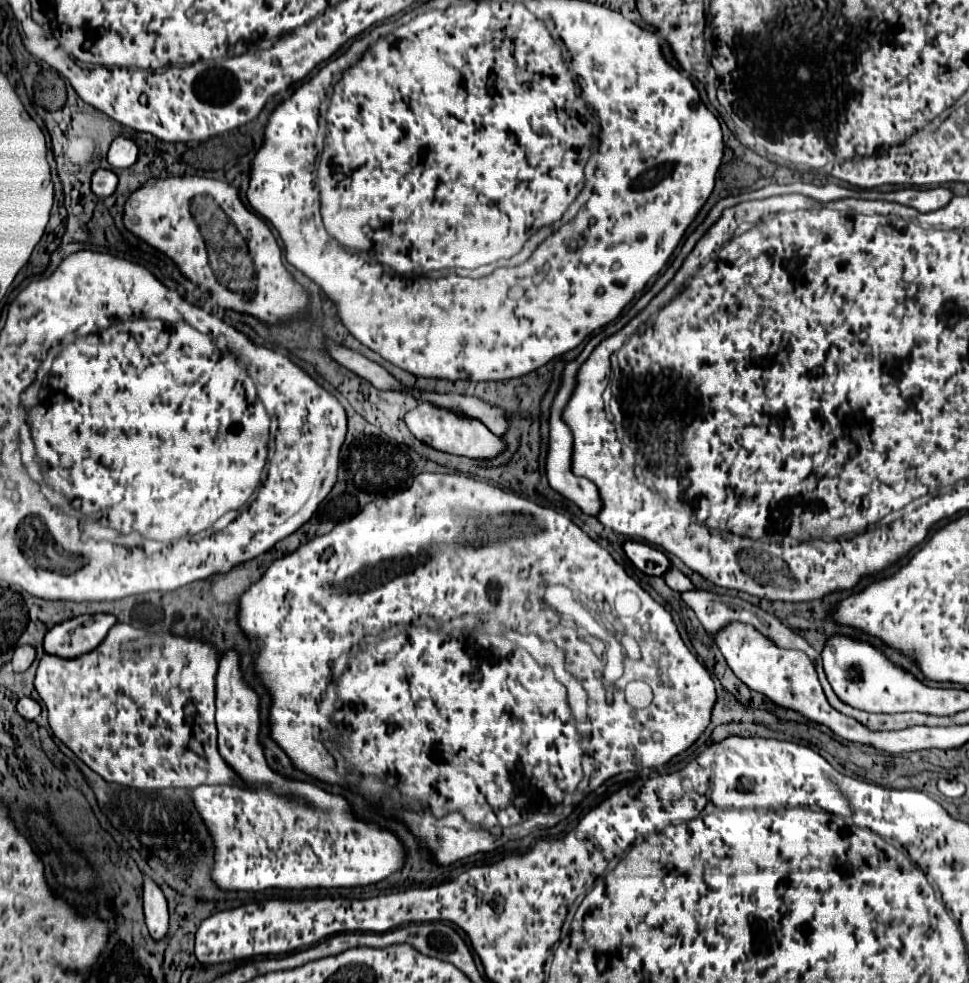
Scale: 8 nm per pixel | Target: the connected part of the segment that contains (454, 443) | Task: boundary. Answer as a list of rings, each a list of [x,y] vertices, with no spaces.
[[[423,402],[417,408],[413,408],[411,412],[407,412],[405,416],[405,424],[411,430],[411,434],[421,440],[427,446],[433,446],[435,450],[441,452],[449,452],[449,454],[457,454],[457,456],[467,456],[467,458],[493,458],[497,456],[505,444],[491,434],[483,422],[477,422],[475,418],[469,418],[465,414],[447,410],[447,408],[439,408],[435,404]]]

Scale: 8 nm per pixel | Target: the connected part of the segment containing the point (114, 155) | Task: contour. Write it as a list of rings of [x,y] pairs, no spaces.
[[[117,136],[111,146],[109,146],[109,152],[107,152],[107,160],[113,168],[129,168],[135,164],[137,160],[137,144],[129,138],[123,138],[123,136]]]

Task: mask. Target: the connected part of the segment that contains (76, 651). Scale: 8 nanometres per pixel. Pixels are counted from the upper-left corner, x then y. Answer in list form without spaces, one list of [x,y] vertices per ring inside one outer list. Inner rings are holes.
[[[87,614],[65,620],[47,632],[43,648],[47,654],[55,654],[61,658],[77,658],[97,648],[115,622],[117,618],[111,614]]]

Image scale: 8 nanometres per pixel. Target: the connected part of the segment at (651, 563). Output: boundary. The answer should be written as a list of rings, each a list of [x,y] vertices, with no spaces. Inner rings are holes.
[[[627,540],[627,542],[623,544],[623,550],[625,550],[627,558],[629,558],[641,572],[645,572],[645,574],[649,574],[649,576],[661,576],[661,574],[665,574],[667,568],[669,568],[667,556],[665,556],[661,550],[649,546],[649,544],[635,542],[635,540]]]

